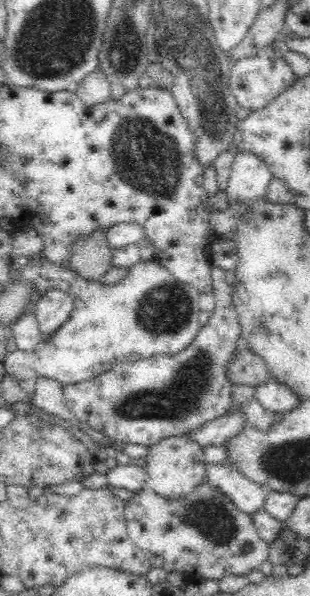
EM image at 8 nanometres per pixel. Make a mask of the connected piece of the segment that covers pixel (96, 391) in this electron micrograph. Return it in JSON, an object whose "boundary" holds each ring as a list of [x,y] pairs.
{"boundary":[[[219,266],[212,268],[213,287],[216,307],[207,325],[201,328],[191,346],[171,356],[157,354],[151,358],[141,358],[135,362],[115,364],[111,370],[77,382],[74,385],[63,385],[62,393],[73,416],[89,424],[95,430],[102,430],[106,436],[133,446],[144,444],[152,447],[167,437],[185,436],[190,430],[197,428],[202,422],[219,418],[226,414],[231,402],[231,386],[226,377],[226,362],[231,359],[231,353],[236,349],[236,342],[242,331],[238,314],[232,302],[234,287],[227,280],[227,271]]]}

